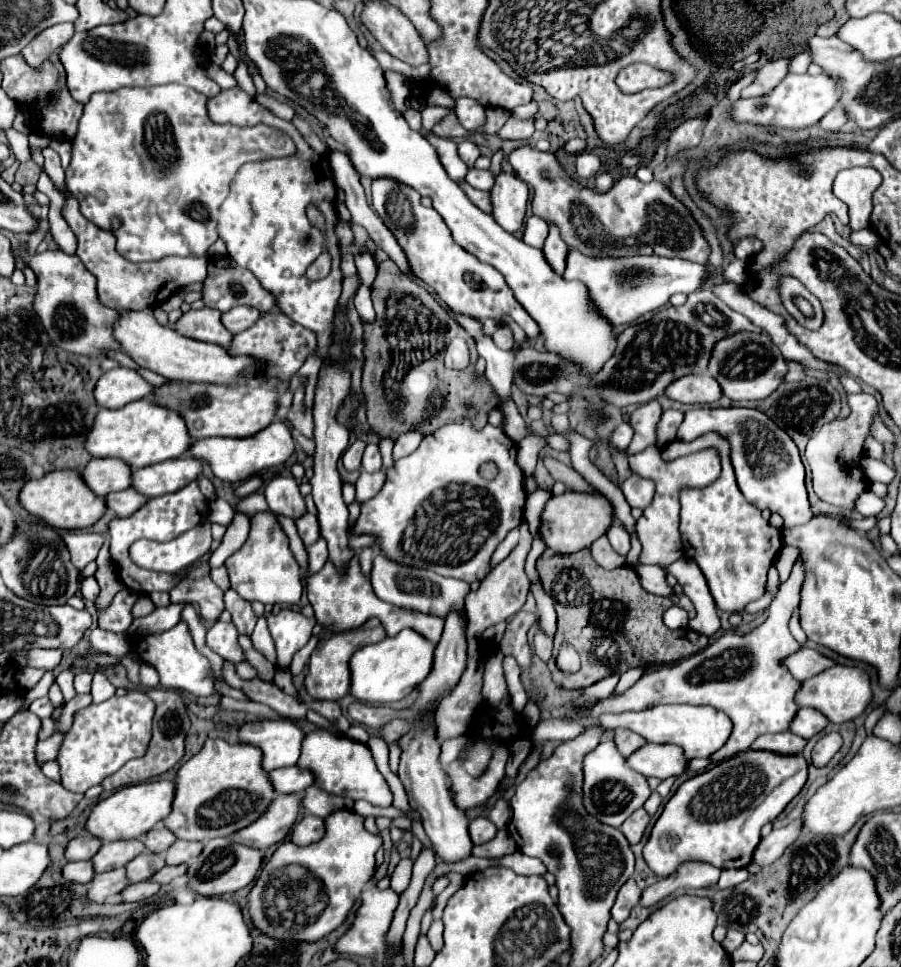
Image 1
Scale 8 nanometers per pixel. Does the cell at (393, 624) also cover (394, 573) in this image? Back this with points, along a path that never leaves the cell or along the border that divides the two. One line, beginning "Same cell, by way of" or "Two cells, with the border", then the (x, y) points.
Two cells, with the border (369, 576), (372, 583), (373, 591), (381, 601), (405, 609), (419, 610), (423, 613), (435, 614), (436, 616), (444, 618)

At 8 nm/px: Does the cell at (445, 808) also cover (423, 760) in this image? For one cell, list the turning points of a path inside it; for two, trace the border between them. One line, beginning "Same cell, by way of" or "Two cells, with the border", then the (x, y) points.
Same cell, by way of (439, 784)

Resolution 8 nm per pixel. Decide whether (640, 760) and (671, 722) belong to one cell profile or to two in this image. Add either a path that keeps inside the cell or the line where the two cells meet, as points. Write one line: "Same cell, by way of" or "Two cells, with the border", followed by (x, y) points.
Two cells, with the border (648, 743), (679, 745), (679, 747), (682, 747), (683, 751), (686, 753), (687, 759), (690, 760)

